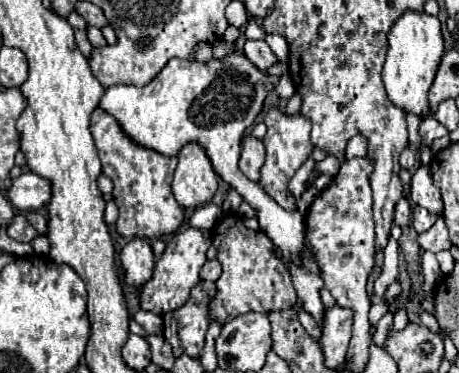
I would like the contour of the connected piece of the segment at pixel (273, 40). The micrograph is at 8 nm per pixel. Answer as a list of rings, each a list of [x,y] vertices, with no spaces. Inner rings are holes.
[[[269,33],[269,35],[265,35],[265,41],[267,41],[267,45],[273,49],[273,53],[277,55],[277,59],[283,61],[283,63],[287,63],[289,47],[287,47],[285,37],[283,37],[283,35],[277,35],[277,33]]]

